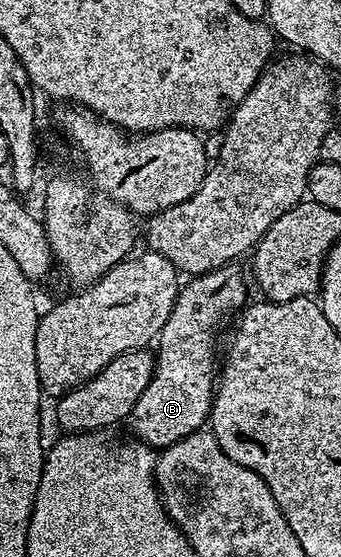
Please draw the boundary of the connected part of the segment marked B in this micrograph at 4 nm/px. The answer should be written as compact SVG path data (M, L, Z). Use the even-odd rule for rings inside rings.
M232 263L211 273L201 273L190 278L191 281L180 288L173 303L172 314L157 338L157 364L155 374L149 381L149 387L141 391L141 399L133 407L129 426L136 438L156 451L162 451L168 445L177 443L189 435L200 432L208 424L211 404L215 398L217 384L217 357L215 361L215 336L219 328L230 322L248 304L247 289L243 286L243 277L239 274L238 264Z

